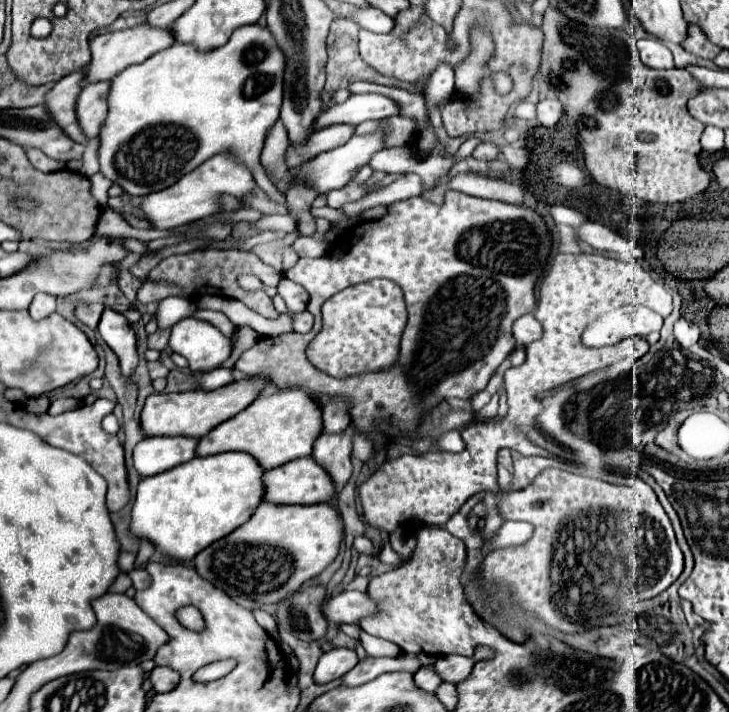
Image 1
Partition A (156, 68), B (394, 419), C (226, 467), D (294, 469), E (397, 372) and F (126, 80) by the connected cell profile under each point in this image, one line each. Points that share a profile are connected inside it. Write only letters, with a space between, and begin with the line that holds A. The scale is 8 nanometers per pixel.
A F
B E
C
D

